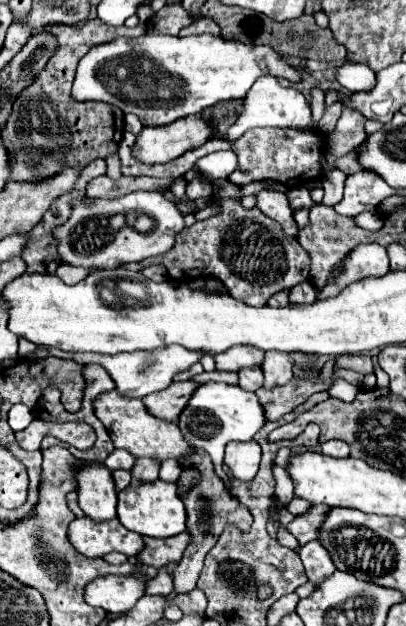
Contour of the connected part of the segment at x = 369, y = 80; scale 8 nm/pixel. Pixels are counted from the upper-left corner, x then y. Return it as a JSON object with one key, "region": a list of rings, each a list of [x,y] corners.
{"region":[[[345,62],[337,70],[337,80],[349,92],[361,92],[361,90],[369,90],[375,84],[375,72],[365,64]]]}

